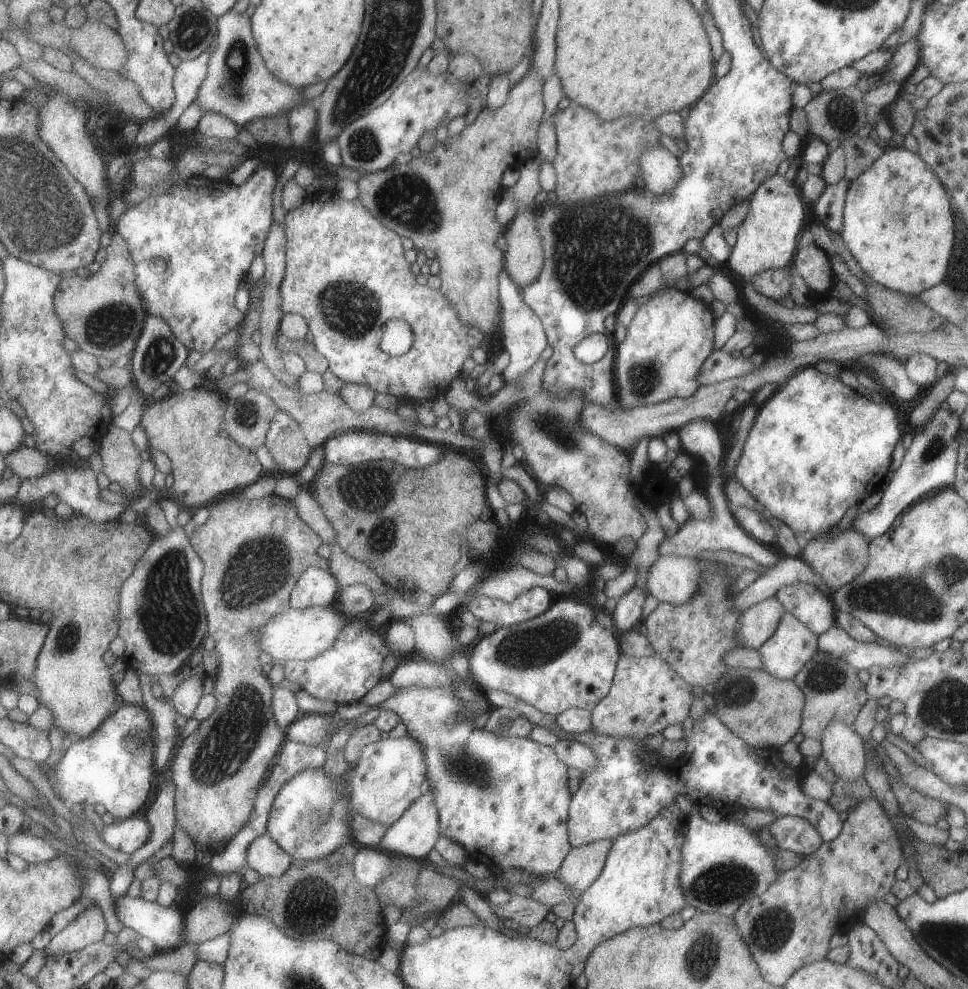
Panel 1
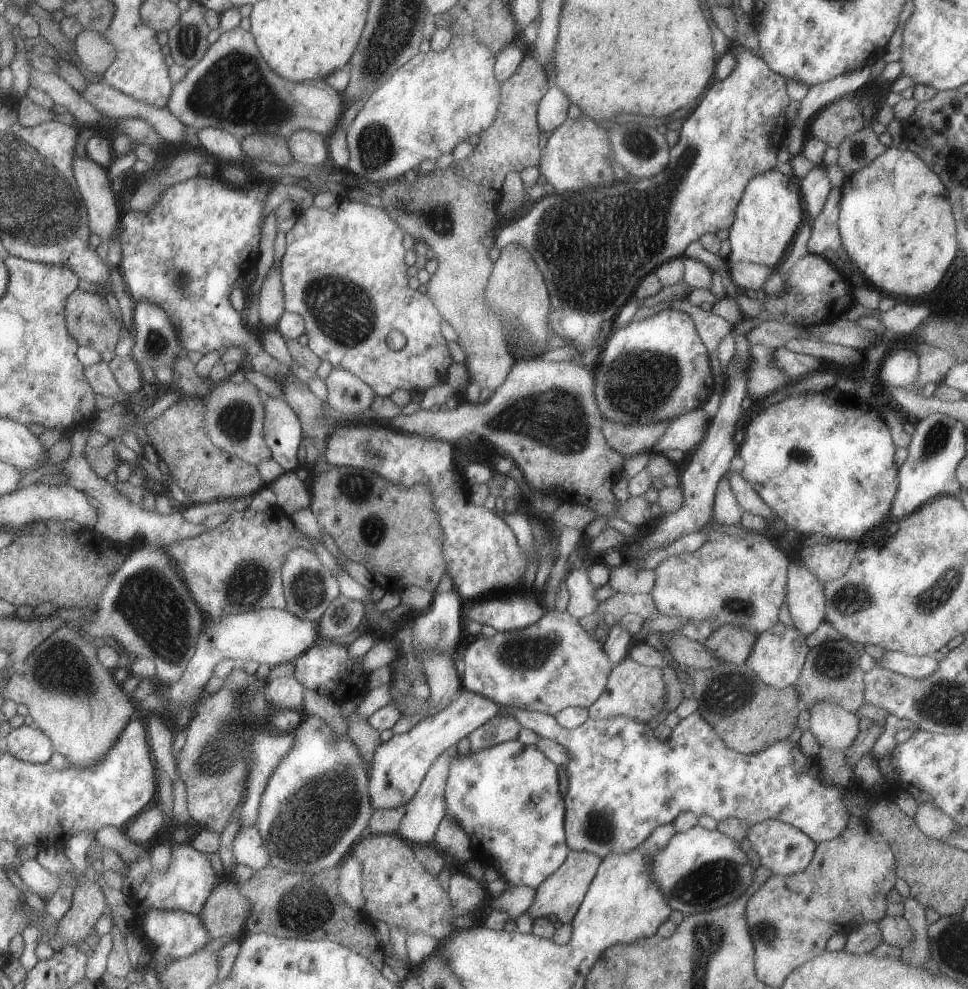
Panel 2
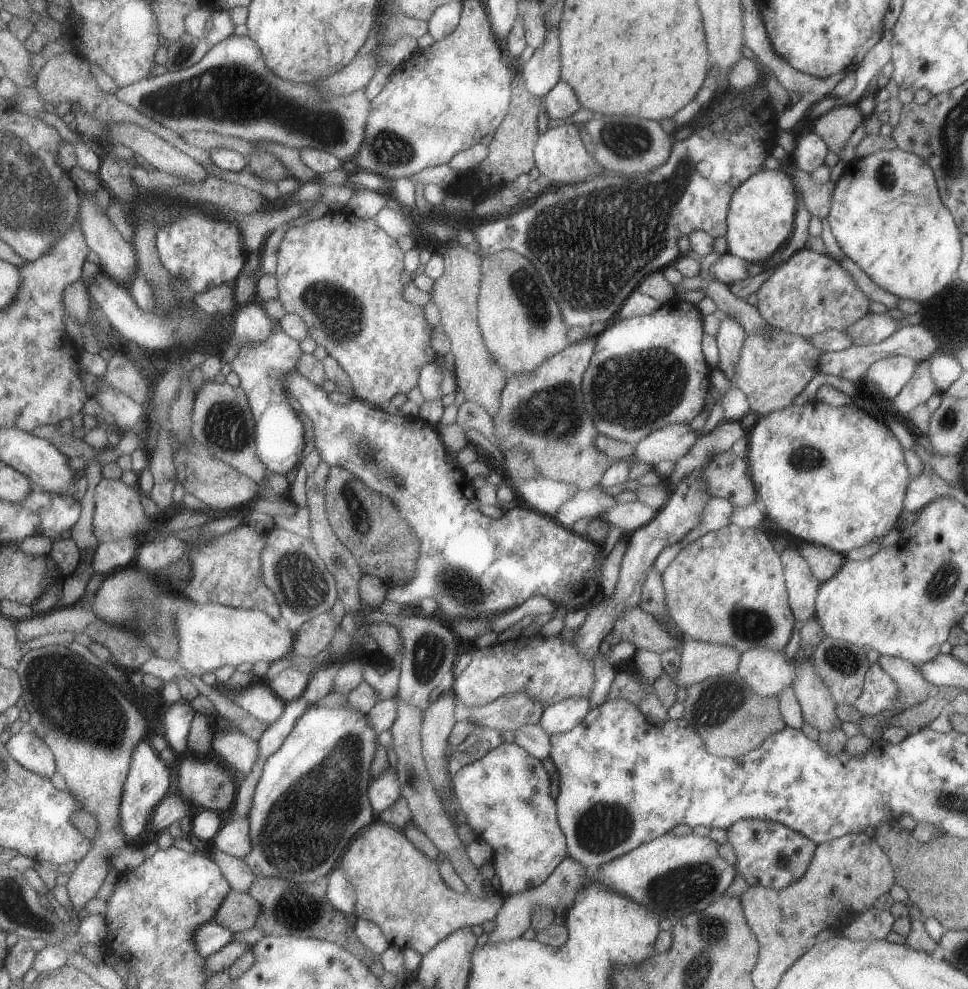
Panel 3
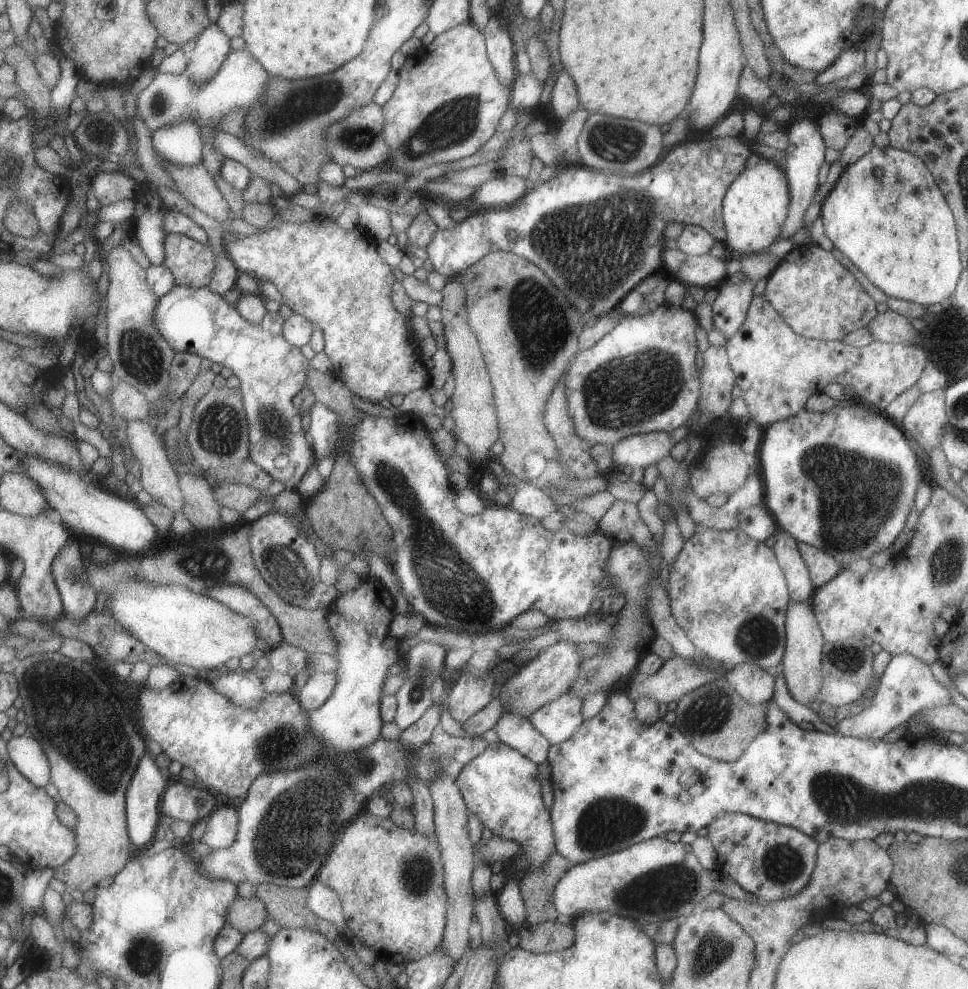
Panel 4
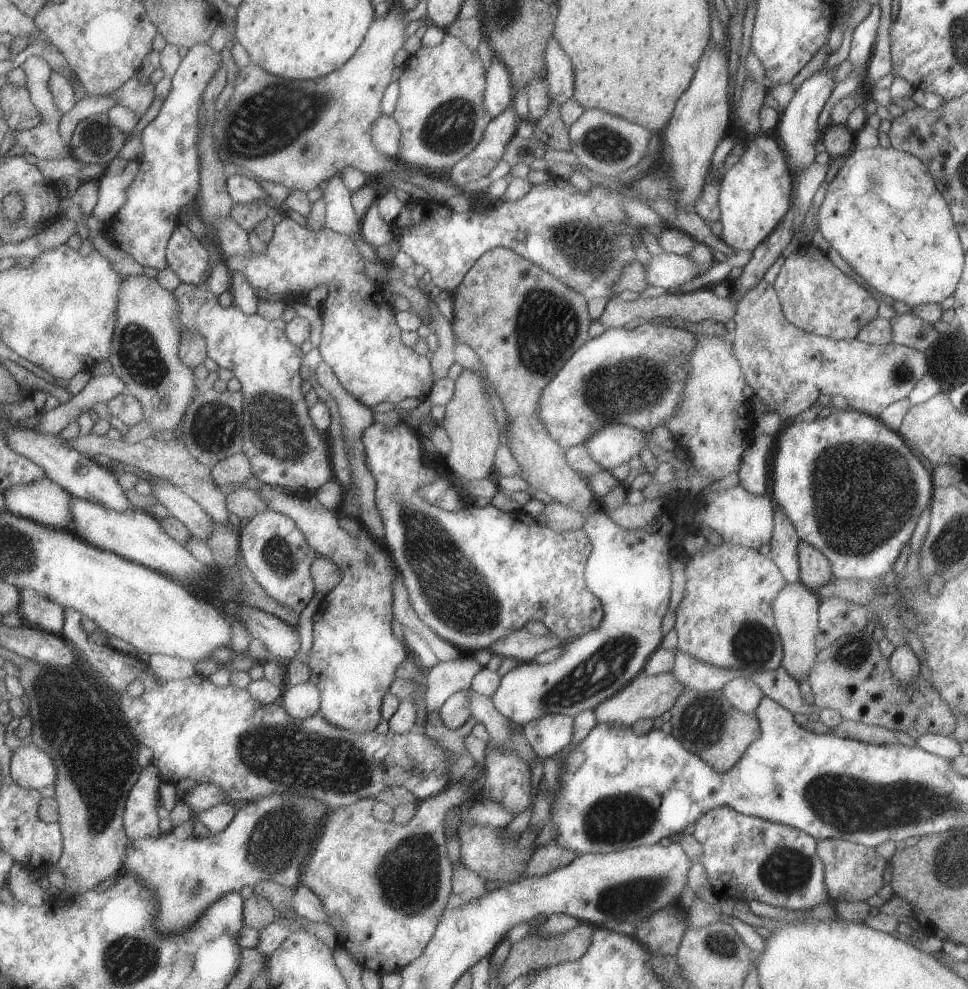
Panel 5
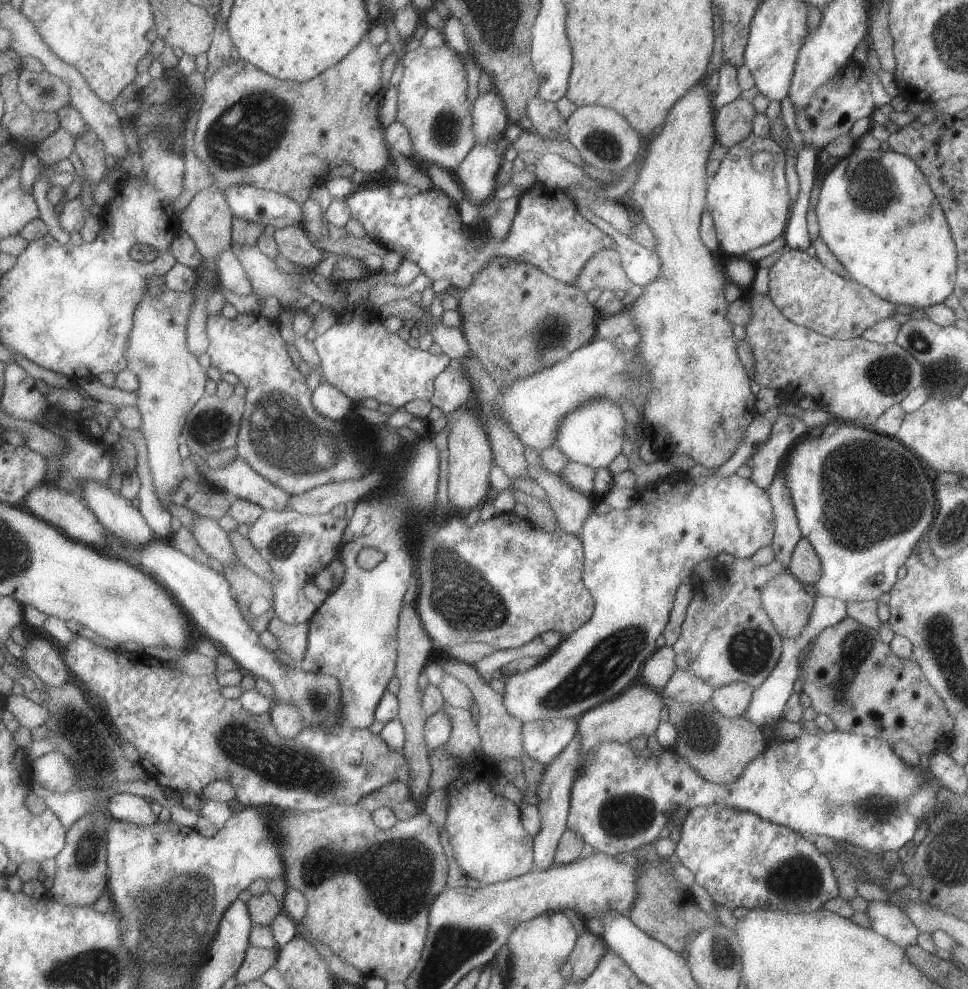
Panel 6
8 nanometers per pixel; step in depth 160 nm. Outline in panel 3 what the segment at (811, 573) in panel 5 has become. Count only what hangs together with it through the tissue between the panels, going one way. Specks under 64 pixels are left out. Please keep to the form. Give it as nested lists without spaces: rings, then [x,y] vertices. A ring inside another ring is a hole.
[[[811,543],[801,546],[798,551],[819,583],[829,580],[846,560],[841,553]]]

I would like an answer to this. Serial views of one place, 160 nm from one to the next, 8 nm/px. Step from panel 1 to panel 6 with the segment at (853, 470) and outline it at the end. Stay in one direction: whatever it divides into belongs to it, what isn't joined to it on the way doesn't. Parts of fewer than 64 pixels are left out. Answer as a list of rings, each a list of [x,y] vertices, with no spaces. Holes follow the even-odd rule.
[[[839,419],[830,420],[817,436],[817,438],[803,438],[795,444],[785,456],[784,479],[786,487],[789,489],[789,496],[795,511],[800,535],[813,547],[815,554],[820,560],[822,568],[821,576],[814,584],[816,588],[815,596],[835,597],[847,601],[876,601],[881,594],[889,592],[893,583],[897,580],[897,568],[907,560],[910,552],[915,550],[920,538],[930,528],[936,508],[935,493],[933,486],[927,480],[926,467],[920,460],[898,440],[876,433],[868,427],[862,427],[851,421]]]

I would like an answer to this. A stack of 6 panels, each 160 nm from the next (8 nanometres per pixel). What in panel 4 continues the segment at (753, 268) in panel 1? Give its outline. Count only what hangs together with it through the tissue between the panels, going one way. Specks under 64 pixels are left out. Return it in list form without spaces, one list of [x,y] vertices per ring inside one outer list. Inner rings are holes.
[[[765,158],[753,168],[745,168],[727,187],[722,198],[722,221],[726,230],[724,244],[729,252],[748,255],[759,253],[779,240],[786,219],[789,189],[782,168]]]

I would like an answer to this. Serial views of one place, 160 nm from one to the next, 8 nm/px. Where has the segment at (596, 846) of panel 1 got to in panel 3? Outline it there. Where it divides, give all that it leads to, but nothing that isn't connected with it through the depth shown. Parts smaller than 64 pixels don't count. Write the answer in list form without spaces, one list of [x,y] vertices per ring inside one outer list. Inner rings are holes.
[[[567,855],[540,885],[505,897],[504,903],[494,918],[495,928],[489,933],[487,943],[519,938],[530,927],[530,916],[539,907],[545,907],[554,911],[557,907],[562,907],[565,912],[569,910],[575,904],[576,899],[578,897],[581,898],[586,872],[586,868],[581,863]]]

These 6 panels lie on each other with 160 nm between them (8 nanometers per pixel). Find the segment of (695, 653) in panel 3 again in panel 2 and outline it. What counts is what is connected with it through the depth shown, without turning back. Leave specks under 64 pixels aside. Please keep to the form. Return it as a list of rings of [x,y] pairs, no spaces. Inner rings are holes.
[[[721,625],[703,643],[723,663],[742,665],[746,662],[758,636],[749,629],[735,625]]]

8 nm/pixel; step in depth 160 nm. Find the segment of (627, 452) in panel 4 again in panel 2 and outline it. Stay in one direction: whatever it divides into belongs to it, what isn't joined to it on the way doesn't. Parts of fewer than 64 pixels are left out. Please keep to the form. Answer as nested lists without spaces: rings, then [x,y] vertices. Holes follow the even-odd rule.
[[[702,407],[694,408],[673,419],[660,435],[652,450],[653,454],[677,448],[683,453],[697,448],[705,436],[709,418]]]

